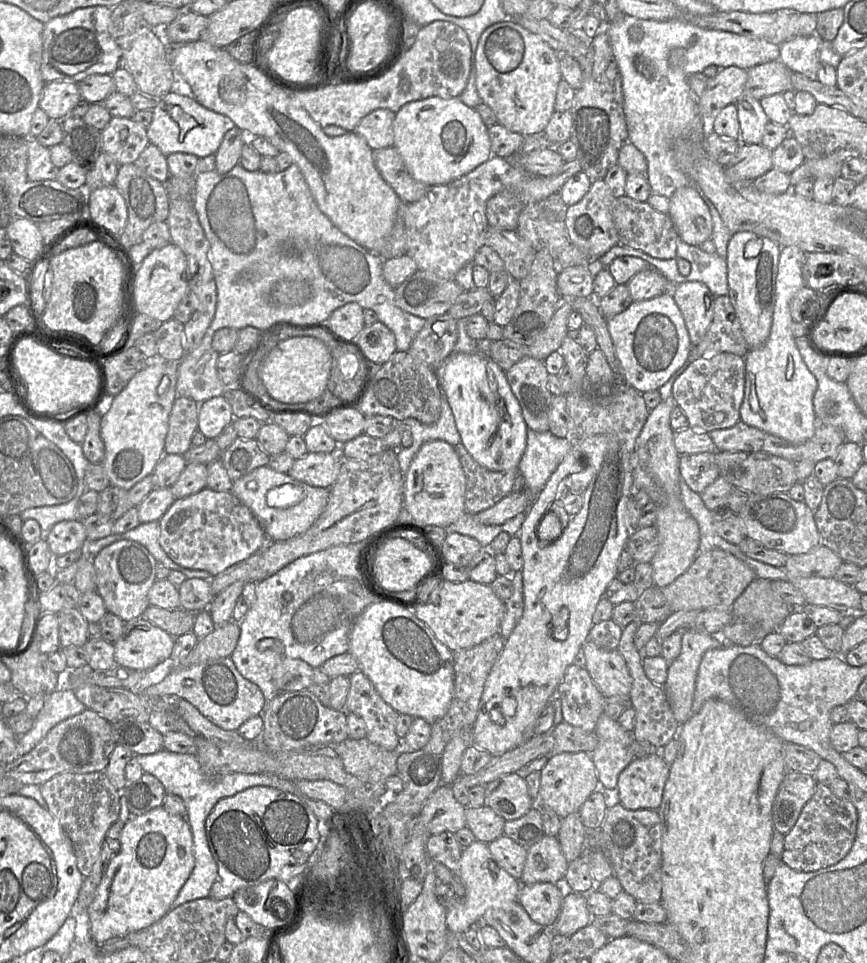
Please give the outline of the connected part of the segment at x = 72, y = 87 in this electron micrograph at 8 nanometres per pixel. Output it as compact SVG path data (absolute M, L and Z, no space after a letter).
M53 81L45 84L41 93L39 108L51 120L63 120L81 99L77 83Z

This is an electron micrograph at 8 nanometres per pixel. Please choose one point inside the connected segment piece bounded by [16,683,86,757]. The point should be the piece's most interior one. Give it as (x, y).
(62, 704)

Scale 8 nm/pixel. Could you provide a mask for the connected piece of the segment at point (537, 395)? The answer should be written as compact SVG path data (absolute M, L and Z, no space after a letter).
M525 356L506 371L506 376L527 427L537 432L548 431L553 395L548 389L549 373L544 361Z

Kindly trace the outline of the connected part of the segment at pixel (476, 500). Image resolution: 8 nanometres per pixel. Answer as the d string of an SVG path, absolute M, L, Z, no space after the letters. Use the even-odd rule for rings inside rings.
M462 442L454 448L466 476L465 512L481 512L512 492L518 468L492 471L480 465Z

